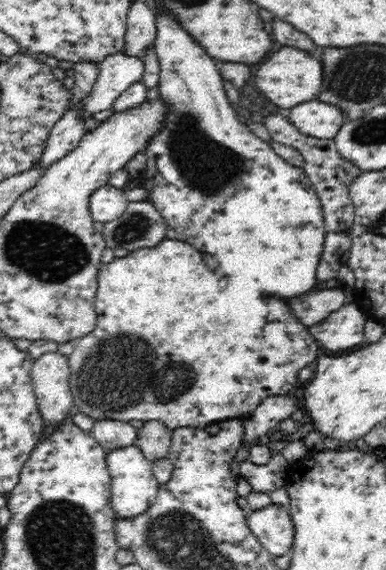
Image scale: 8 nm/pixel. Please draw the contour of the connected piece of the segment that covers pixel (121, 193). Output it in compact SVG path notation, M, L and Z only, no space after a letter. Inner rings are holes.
M109 182L94 190L89 198L90 213L97 222L111 222L119 218L127 207L126 191Z

